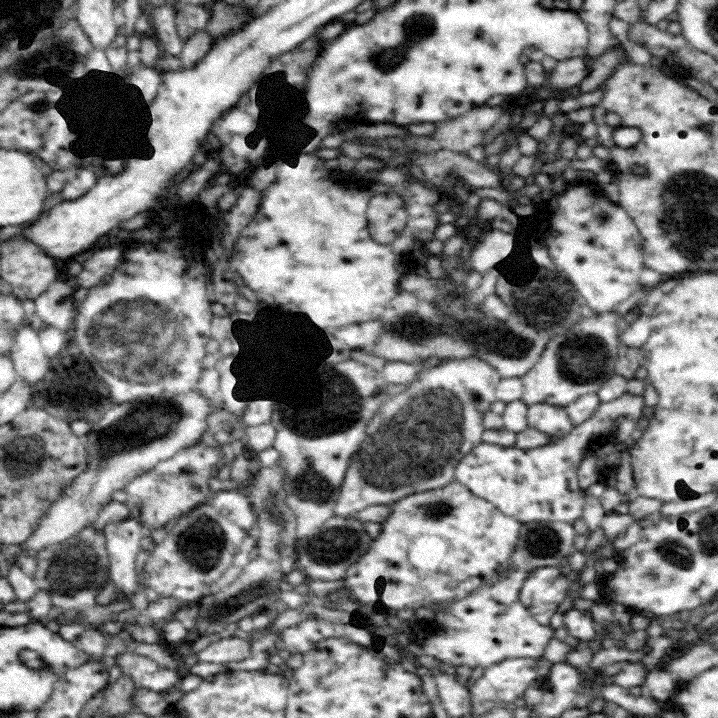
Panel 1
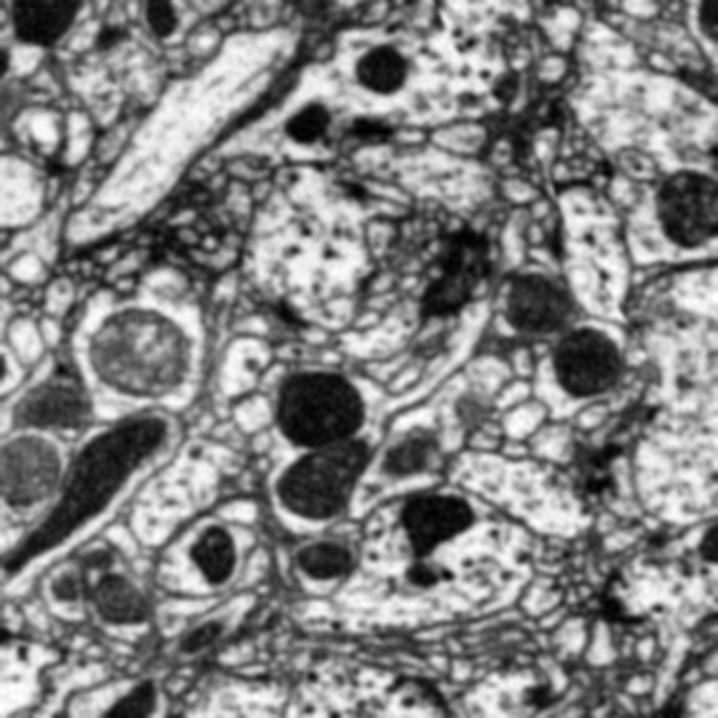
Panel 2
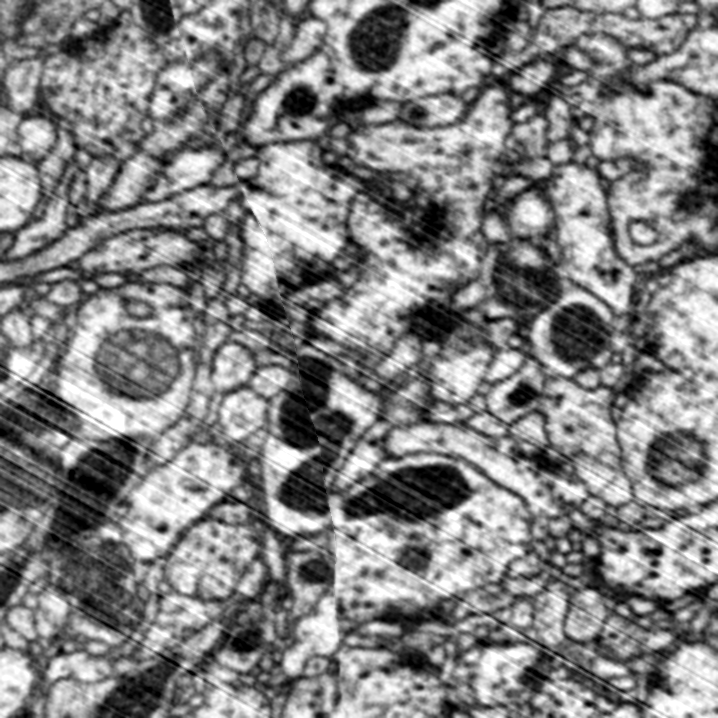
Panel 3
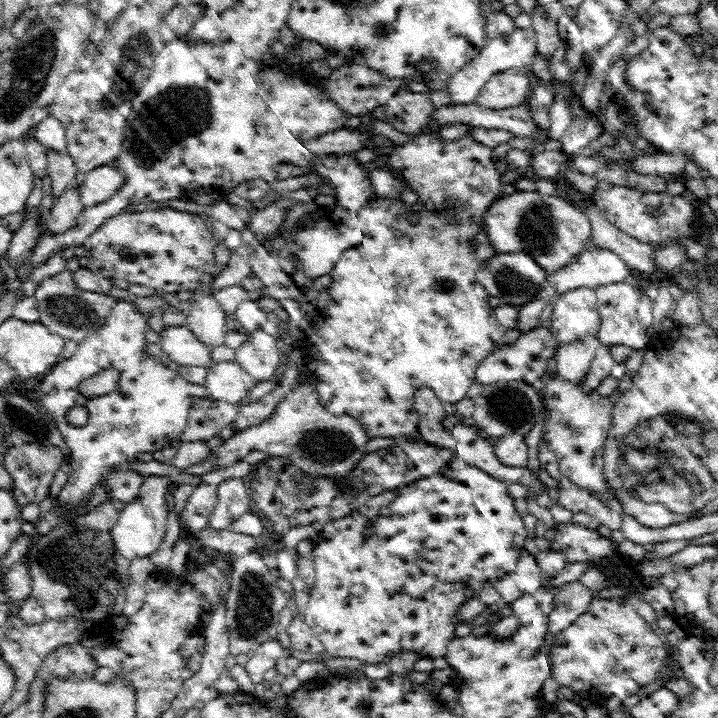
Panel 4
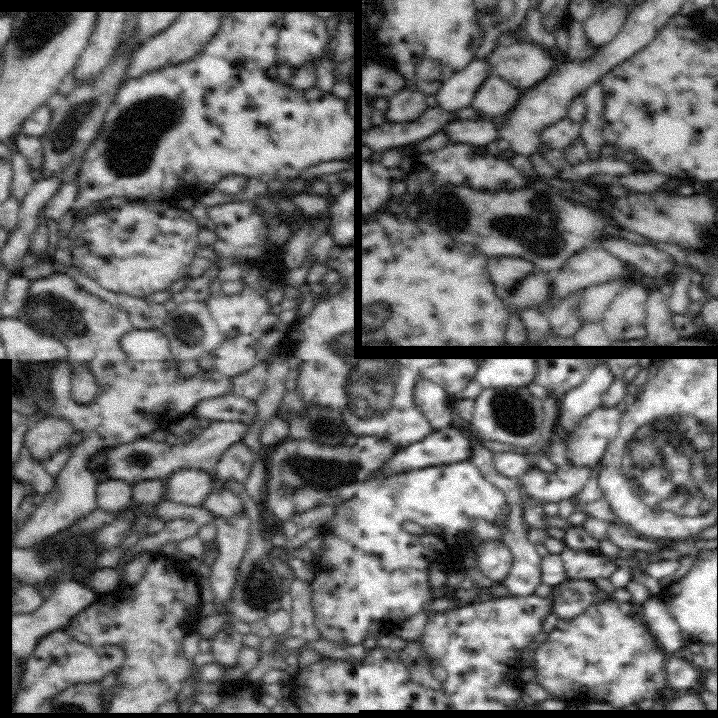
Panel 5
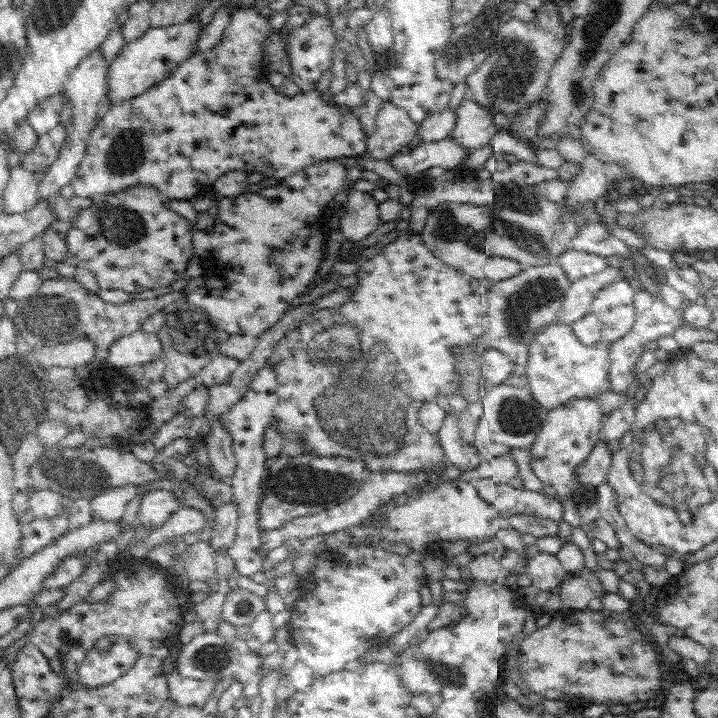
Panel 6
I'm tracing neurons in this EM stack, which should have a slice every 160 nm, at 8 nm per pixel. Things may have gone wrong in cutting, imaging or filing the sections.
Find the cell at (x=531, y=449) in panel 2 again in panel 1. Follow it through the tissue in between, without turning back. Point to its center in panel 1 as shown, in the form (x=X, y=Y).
(x=550, y=420)

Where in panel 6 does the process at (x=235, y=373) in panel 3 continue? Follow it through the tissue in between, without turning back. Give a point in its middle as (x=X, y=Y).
(x=142, y=347)

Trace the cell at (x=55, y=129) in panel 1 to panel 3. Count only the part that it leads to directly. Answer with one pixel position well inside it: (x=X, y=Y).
(x=37, y=135)

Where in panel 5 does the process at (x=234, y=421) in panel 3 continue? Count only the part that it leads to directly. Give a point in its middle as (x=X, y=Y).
(x=231, y=359)

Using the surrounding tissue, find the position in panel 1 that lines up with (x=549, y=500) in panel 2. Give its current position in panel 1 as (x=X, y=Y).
(x=544, y=491)

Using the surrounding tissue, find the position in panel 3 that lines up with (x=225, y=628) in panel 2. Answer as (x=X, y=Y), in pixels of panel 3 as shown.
(x=224, y=635)

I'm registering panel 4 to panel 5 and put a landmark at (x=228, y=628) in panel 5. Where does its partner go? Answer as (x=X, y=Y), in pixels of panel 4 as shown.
(x=223, y=646)

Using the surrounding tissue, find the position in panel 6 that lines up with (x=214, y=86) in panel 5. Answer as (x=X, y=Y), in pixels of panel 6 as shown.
(x=220, y=85)

